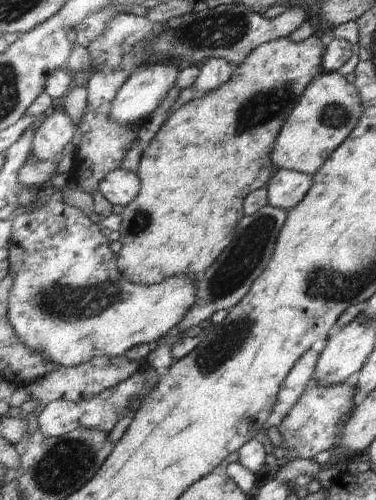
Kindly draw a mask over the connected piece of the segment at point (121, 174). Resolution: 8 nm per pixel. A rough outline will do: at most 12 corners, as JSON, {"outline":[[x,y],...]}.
{"outline":[[123,168],[100,182],[109,202],[127,207],[140,195],[137,172]]}

